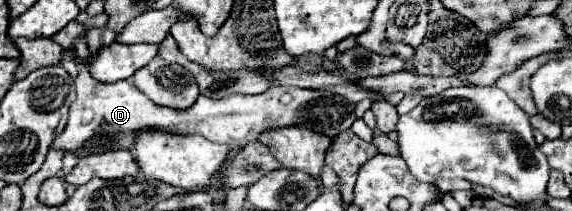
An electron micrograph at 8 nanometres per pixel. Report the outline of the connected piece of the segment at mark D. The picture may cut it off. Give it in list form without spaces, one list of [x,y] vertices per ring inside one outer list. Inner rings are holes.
[[[86,32],[74,43],[74,50],[82,63],[77,64],[76,99],[70,105],[70,115],[64,131],[54,139],[52,147],[62,147],[62,151],[74,153],[76,159],[102,151],[132,149],[134,135],[146,127],[158,127],[158,131],[170,131],[172,135],[202,135],[212,143],[224,143],[232,147],[244,147],[250,141],[258,141],[262,131],[282,129],[282,127],[310,127],[326,137],[336,137],[338,133],[350,129],[354,123],[354,103],[348,103],[340,95],[318,89],[300,89],[274,85],[258,95],[228,95],[222,99],[210,99],[200,95],[194,107],[186,111],[170,109],[152,103],[142,95],[130,81],[118,83],[98,83],[88,69],[90,52],[86,43]]]

